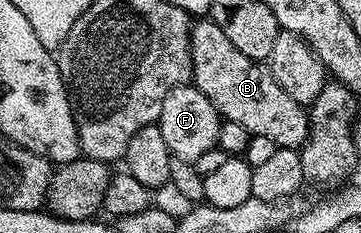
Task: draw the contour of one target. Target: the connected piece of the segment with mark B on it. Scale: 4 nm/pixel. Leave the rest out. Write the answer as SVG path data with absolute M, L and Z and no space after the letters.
M201 17L196 20L189 28L189 40L191 41L191 61L193 62L193 78L192 86L197 87L203 93L203 97L207 97L207 101L211 101L211 105L215 105L215 109L221 114L224 121L236 121L239 125L243 125L243 129L247 129L250 135L258 135L259 137L267 137L270 141L275 141L275 145L279 147L292 147L299 149L305 144L309 138L311 130L309 125L309 112L302 104L295 101L295 97L291 97L291 93L287 93L287 89L283 89L283 85L279 85L279 81L275 81L273 72L269 70L264 62L247 57L247 53L239 53L239 49L235 49L235 45L231 45L231 40L223 34L223 29L219 29L219 25L215 25L213 20L208 17Z

